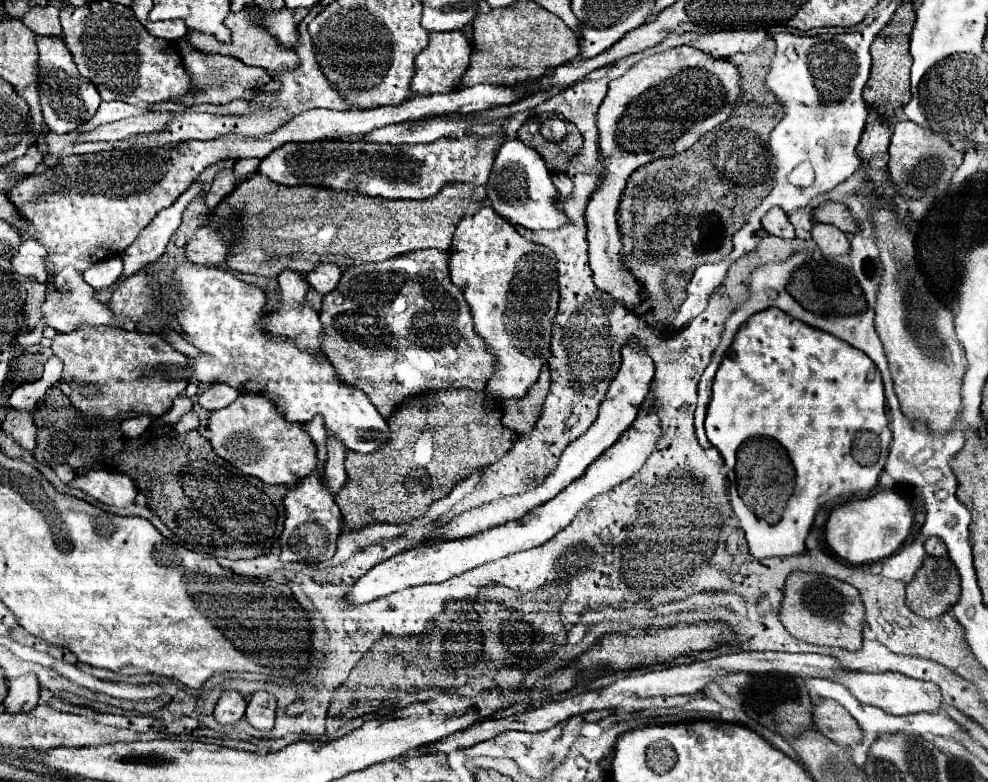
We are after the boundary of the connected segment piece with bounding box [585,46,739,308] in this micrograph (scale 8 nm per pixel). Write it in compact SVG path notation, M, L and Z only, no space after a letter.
M679 46L643 58L621 78L609 82L605 100L597 112L599 156L603 164L601 184L593 192L585 220L589 242L589 264L595 286L629 308L641 304L643 294L637 280L625 270L619 258L621 234L617 228L617 208L629 176L663 156L675 156L695 142L677 142L697 122L705 120L705 132L725 122L739 98L739 72L729 60L715 60L691 46Z

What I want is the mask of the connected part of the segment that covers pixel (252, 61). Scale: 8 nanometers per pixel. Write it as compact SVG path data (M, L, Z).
M229 14L225 18L225 24L231 28L233 32L233 40L231 44L219 44L213 36L209 34L199 34L199 32L187 32L189 42L201 50L201 52L213 52L213 54L227 54L227 56L235 56L241 62L245 62L247 66L261 66L265 70L291 70L297 64L297 56L293 50L283 50L265 30L261 30L255 22L255 16L245 16L245 14Z

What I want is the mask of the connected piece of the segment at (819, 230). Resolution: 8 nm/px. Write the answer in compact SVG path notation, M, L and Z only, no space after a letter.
M813 224L811 230L813 240L817 242L817 246L821 248L823 256L839 256L839 254L847 254L849 252L849 238L845 232L841 232L839 228L831 226L831 224Z

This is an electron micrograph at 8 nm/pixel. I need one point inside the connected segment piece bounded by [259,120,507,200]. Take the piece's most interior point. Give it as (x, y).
(419, 171)

